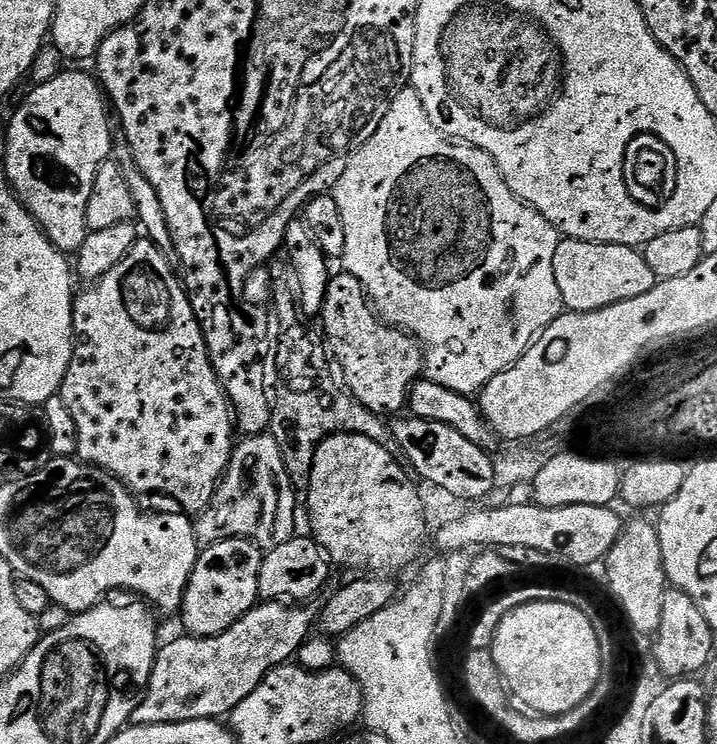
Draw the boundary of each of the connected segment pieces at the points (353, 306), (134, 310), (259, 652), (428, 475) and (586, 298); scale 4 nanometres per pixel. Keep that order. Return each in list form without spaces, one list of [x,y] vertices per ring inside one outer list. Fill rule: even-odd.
[[[343,270],[337,272],[337,276],[335,273],[326,286],[322,336],[331,355],[338,355],[346,366],[346,372],[342,375],[343,383],[347,391],[351,392],[354,398],[358,398],[362,406],[366,406],[366,410],[385,418],[403,413],[400,411],[405,411],[408,393],[424,372],[424,353],[421,345],[407,332],[385,324],[376,315],[368,293],[364,291],[358,278]]]
[[[147,238],[137,239],[136,244],[106,274],[95,286],[88,286],[84,293],[75,297],[72,305],[72,357],[70,366],[66,370],[66,378],[62,382],[59,396],[66,402],[66,410],[70,410],[70,418],[74,418],[74,426],[78,426],[78,450],[76,456],[83,463],[91,464],[93,468],[100,468],[108,472],[116,480],[120,480],[128,491],[143,498],[151,492],[160,496],[173,496],[181,504],[183,511],[188,514],[199,514],[212,501],[216,493],[216,486],[228,469],[234,447],[234,417],[228,396],[218,382],[218,374],[214,374],[214,366],[208,357],[208,347],[200,329],[198,318],[188,301],[188,294],[184,290],[181,277],[168,265],[169,257],[160,251],[158,245]]]
[[[264,602],[249,610],[230,630],[217,636],[190,636],[180,634],[177,640],[161,647],[156,653],[156,661],[150,674],[148,690],[140,699],[140,705],[131,718],[133,725],[138,724],[177,724],[191,720],[215,720],[231,714],[266,678],[271,668],[289,663],[297,655],[304,641],[313,635],[318,612],[312,606],[289,606],[284,602]]]
[[[396,418],[391,421],[392,433],[398,446],[402,446],[404,460],[411,468],[418,470],[421,480],[434,482],[434,486],[442,486],[442,490],[446,490],[449,497],[457,496],[460,500],[484,500],[491,494],[492,487],[496,484],[496,468],[492,465],[491,458],[488,457],[491,455],[485,449],[474,446],[474,442],[462,438],[462,434],[458,434],[458,430],[454,430],[442,422],[426,422],[415,418],[400,419],[404,418]]]
[[[567,238],[561,239],[558,250],[554,250],[554,278],[558,278],[558,290],[569,312],[593,312],[638,298],[638,294],[646,294],[658,282],[654,270],[646,266],[643,251]]]

